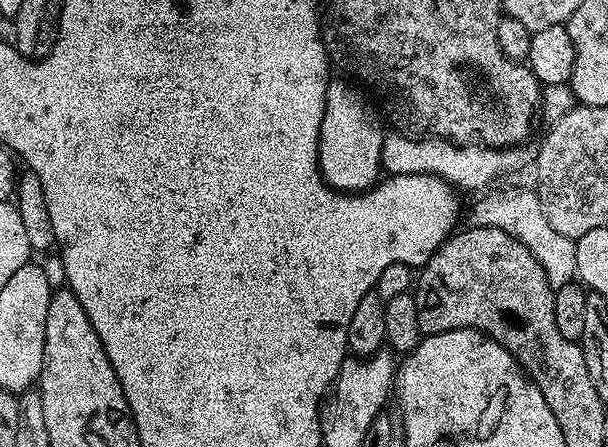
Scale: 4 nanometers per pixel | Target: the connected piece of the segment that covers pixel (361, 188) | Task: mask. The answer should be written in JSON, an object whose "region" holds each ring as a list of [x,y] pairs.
{"region":[[[333,79],[327,87],[323,123],[319,127],[317,140],[317,162],[325,183],[331,188],[340,193],[364,193],[373,188],[382,176],[381,151],[387,133],[381,130],[382,118],[374,102],[368,96],[365,98],[356,84],[345,81]]]}

